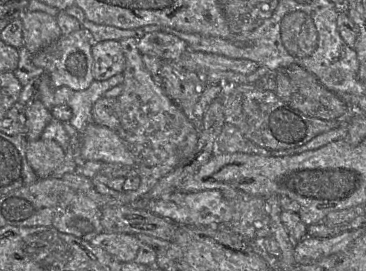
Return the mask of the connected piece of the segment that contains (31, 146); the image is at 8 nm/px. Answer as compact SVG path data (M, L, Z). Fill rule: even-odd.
M29 140L26 158L38 178L48 178L62 165L65 153L54 140Z

